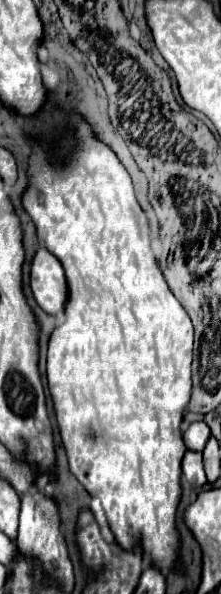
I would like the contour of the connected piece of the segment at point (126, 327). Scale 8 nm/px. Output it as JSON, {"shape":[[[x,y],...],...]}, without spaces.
{"shape":[[[76,117],[76,141],[78,141],[78,147],[76,147],[74,155],[66,161],[64,167],[52,165],[48,159],[48,153],[40,147],[34,147],[30,169],[28,169],[28,183],[30,185],[28,185],[28,191],[24,193],[24,207],[30,213],[32,221],[36,223],[38,237],[46,245],[46,249],[62,261],[62,267],[64,267],[66,279],[68,279],[68,289],[70,289],[70,299],[68,299],[66,309],[64,309],[66,319],[62,325],[58,325],[54,329],[48,343],[46,375],[49,391],[54,397],[60,433],[62,433],[62,439],[64,439],[64,445],[68,451],[70,471],[76,475],[76,479],[84,487],[88,487],[88,493],[92,497],[100,499],[100,503],[106,511],[108,523],[112,527],[112,533],[116,537],[116,543],[124,551],[134,551],[134,547],[136,547],[134,539],[138,539],[138,547],[142,549],[142,557],[148,557],[150,565],[154,565],[160,571],[176,569],[178,567],[178,555],[180,555],[180,535],[176,529],[176,509],[178,509],[178,503],[182,499],[180,477],[182,477],[182,457],[186,453],[180,423],[182,423],[182,411],[186,409],[186,405],[190,401],[190,393],[192,393],[190,363],[192,363],[194,329],[192,329],[188,313],[184,311],[184,307],[178,303],[178,299],[168,289],[164,275],[156,263],[156,257],[154,257],[154,251],[150,245],[148,221],[146,221],[146,215],[134,197],[132,179],[130,179],[128,171],[122,167],[116,153],[110,147],[106,147],[102,141],[98,141],[94,137],[90,125],[86,125],[80,117]]]}

